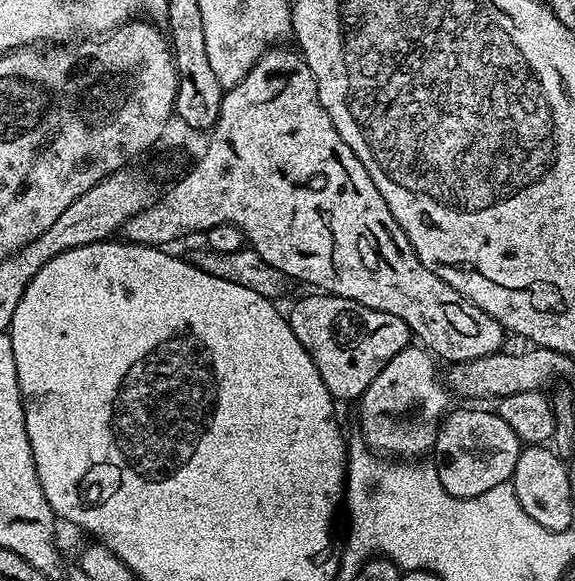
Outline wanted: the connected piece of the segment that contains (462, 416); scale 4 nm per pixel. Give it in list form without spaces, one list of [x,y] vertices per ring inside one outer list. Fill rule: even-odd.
[[[453,409],[442,421],[436,436],[434,467],[439,481],[452,497],[477,497],[499,484],[507,484],[518,466],[522,441],[495,411]]]

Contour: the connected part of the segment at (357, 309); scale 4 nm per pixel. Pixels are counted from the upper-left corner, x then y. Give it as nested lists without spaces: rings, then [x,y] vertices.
[[[322,291],[312,295],[316,296],[304,296],[292,309],[287,309],[288,324],[294,330],[294,338],[302,342],[314,366],[318,366],[318,374],[322,374],[322,382],[326,382],[326,390],[330,390],[333,401],[359,401],[386,362],[409,347],[413,334],[406,322],[394,314],[370,310],[370,306],[362,306],[362,302],[329,296]]]

